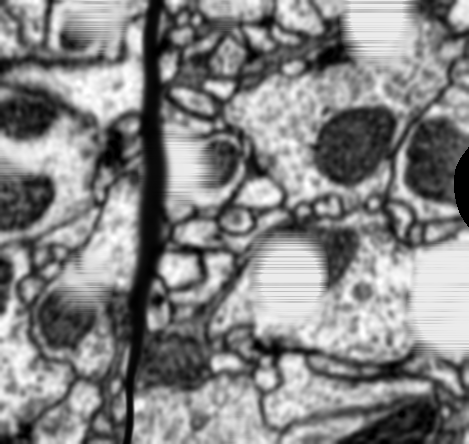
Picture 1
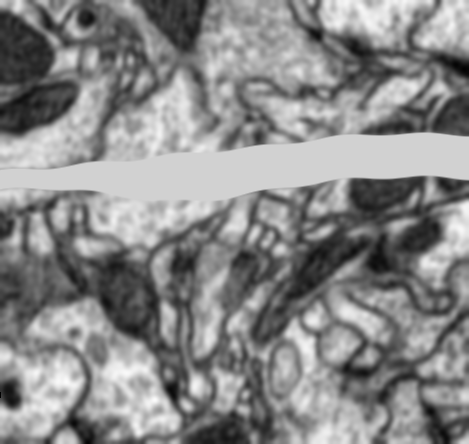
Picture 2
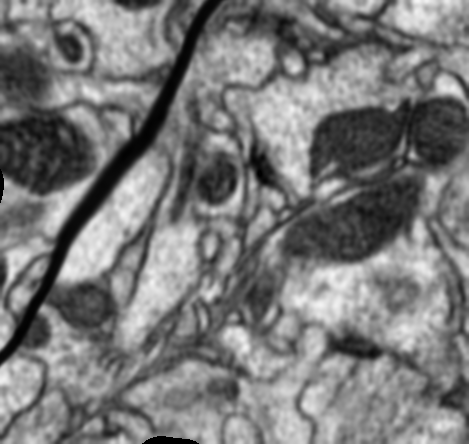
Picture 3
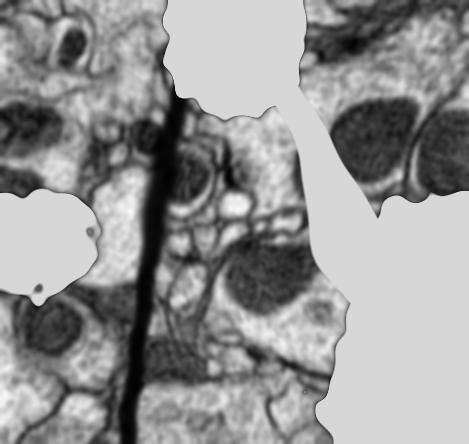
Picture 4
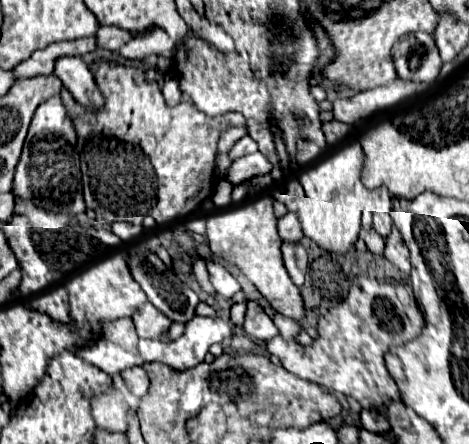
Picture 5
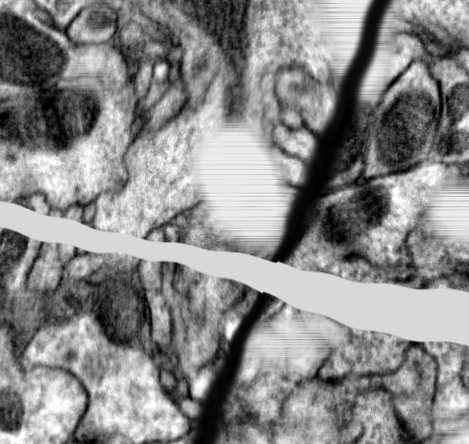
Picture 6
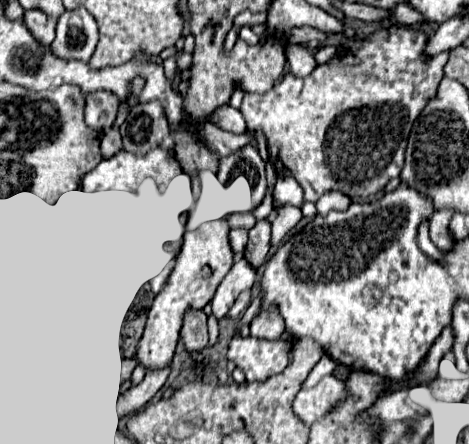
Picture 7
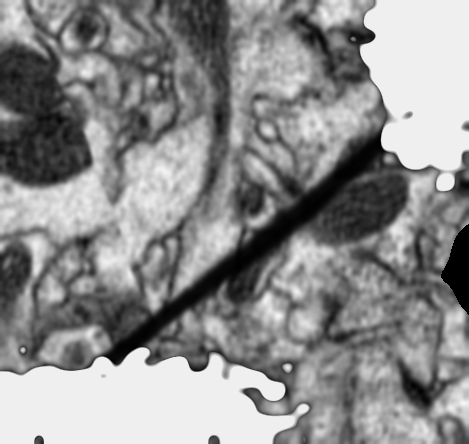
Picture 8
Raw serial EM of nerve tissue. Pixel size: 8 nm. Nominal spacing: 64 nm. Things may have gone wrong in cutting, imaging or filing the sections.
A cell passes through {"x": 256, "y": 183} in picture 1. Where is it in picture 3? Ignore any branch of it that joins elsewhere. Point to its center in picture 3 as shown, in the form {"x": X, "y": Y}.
{"x": 278, "y": 200}

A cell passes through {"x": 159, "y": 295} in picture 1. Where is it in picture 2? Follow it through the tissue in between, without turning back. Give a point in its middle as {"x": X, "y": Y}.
{"x": 198, "y": 389}

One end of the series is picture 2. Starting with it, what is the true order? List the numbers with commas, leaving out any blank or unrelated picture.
2, 6, 8, 5, 3, 7, 4, 1

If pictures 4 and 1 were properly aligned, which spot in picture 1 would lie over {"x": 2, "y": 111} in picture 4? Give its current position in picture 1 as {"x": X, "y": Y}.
{"x": 9, "y": 100}

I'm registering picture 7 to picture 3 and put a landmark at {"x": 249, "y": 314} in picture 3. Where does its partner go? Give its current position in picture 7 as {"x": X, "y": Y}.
{"x": 256, "y": 328}

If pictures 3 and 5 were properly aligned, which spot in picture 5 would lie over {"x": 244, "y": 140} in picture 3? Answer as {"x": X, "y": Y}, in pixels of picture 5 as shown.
{"x": 229, "y": 160}

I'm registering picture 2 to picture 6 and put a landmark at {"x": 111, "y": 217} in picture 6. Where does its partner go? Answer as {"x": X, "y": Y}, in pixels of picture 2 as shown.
{"x": 108, "y": 222}

